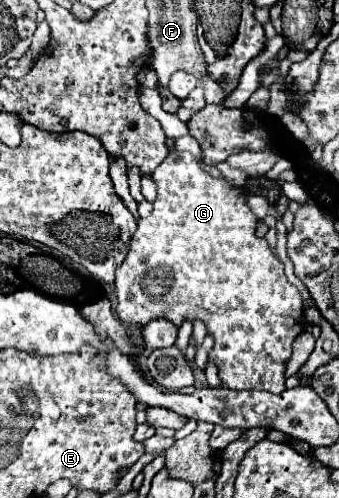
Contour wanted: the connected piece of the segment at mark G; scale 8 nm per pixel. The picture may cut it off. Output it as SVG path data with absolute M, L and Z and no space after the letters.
M171 151L151 173L151 179L157 187L153 211L149 217L137 221L129 253L121 267L117 267L115 311L119 319L135 325L145 325L159 317L171 319L171 323L177 325L185 319L201 319L215 337L209 361L219 367L219 377L225 387L235 391L285 391L285 369L291 359L291 343L303 331L303 301L297 287L287 281L283 263L271 253L267 241L255 235L257 219L247 207L243 191L229 185L225 179L211 177L193 155L179 151Z

